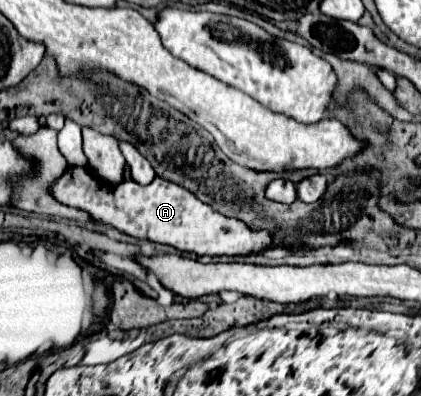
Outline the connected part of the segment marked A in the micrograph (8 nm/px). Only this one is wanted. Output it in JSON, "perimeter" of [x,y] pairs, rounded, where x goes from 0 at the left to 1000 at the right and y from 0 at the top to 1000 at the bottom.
{"perimeter":[[[162,422],[152,442],[119,472],[119,487],[138,513],[204,533],[228,563],[261,568],[323,604],[390,614],[442,639],[499,649],[589,644],[651,624],[646,593],[637,583],[603,583],[565,553],[542,553],[489,513],[470,508],[432,467],[404,462],[380,447],[371,447],[347,472],[318,462],[309,447],[299,447],[299,457],[280,467],[266,467],[228,447],[204,422]]]}

